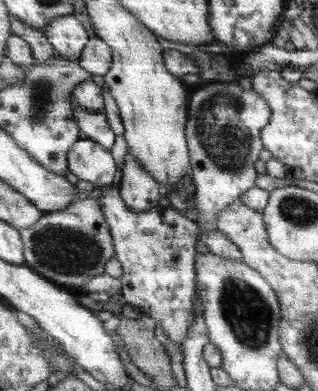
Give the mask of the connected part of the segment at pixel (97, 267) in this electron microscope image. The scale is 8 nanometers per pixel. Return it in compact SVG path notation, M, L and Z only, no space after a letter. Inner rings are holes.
M98 198L78 200L64 211L46 213L36 226L28 227L20 233L25 246L26 265L59 286L84 286L98 275L103 275L106 271L106 263L116 257L115 241L107 217L104 216L104 205L100 204Z

